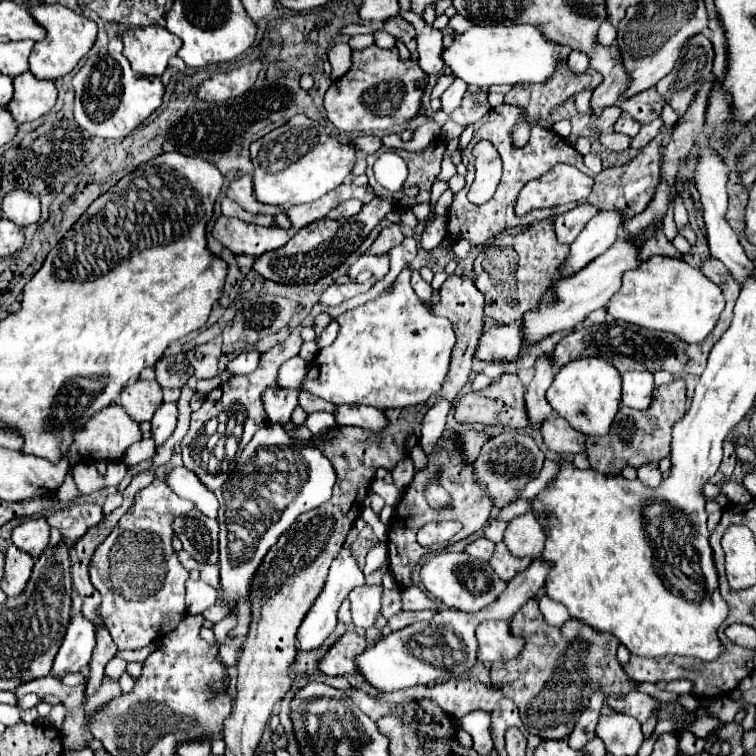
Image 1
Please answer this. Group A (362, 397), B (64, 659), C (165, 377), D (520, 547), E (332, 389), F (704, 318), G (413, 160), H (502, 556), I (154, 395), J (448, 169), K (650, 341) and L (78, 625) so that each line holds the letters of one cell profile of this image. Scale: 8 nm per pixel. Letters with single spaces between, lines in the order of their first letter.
A E
B L
C
D
F
G
H
I
J
K

